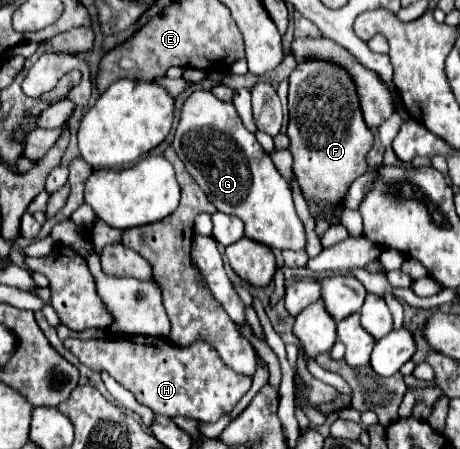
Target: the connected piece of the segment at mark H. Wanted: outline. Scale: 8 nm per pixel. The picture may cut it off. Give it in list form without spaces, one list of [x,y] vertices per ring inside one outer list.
[[[122,337],[122,339],[90,339],[90,341],[78,341],[78,339],[66,339],[64,345],[92,371],[108,371],[120,385],[124,385],[140,405],[150,407],[154,413],[166,415],[166,417],[192,417],[196,421],[208,421],[216,423],[222,415],[228,415],[234,405],[242,399],[242,395],[250,389],[252,379],[246,375],[240,375],[232,371],[208,343],[192,343],[192,347],[172,347],[172,343],[156,337]]]

